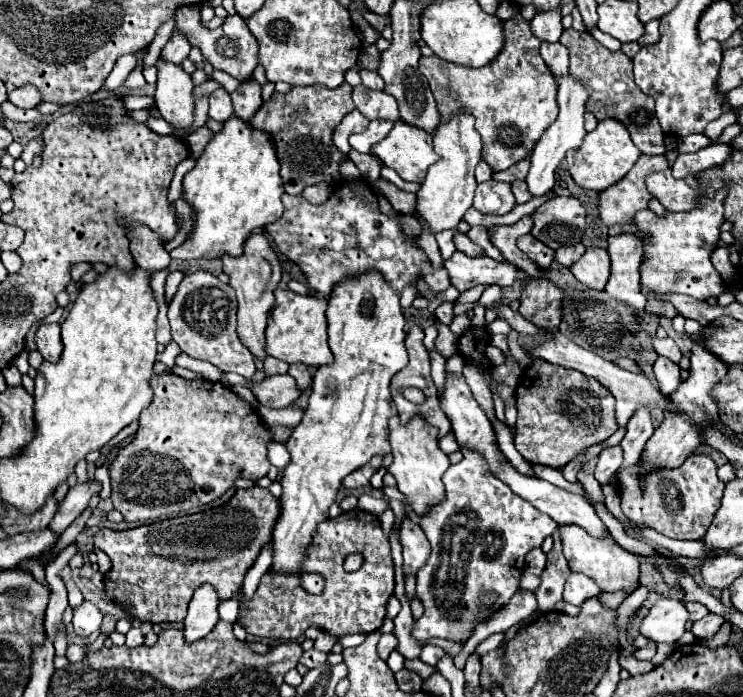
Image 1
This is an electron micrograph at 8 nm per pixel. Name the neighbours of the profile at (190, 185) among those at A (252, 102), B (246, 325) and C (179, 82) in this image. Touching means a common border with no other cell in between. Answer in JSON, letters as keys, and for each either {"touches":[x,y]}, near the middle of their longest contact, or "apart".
{"A":{"touches":[240,118]},"B":{"touches":[240,252]},"C":"apart"}

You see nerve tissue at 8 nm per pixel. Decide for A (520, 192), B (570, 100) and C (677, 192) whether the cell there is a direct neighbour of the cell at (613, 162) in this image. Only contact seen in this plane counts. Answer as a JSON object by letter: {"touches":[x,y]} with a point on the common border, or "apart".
{"A":"apart","B":{"touches":[575,147]},"C":"apart"}

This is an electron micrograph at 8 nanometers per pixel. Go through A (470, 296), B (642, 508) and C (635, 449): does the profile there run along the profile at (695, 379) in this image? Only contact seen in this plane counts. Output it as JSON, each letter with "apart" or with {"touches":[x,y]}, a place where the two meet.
{"A":"apart","B":{"touches":[664,466]},"C":{"touches":[647,441]}}

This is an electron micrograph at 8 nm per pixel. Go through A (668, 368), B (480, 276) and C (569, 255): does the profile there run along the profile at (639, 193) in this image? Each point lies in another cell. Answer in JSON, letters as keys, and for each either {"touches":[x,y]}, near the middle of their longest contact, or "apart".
{"A":"apart","B":"apart","C":"apart"}

